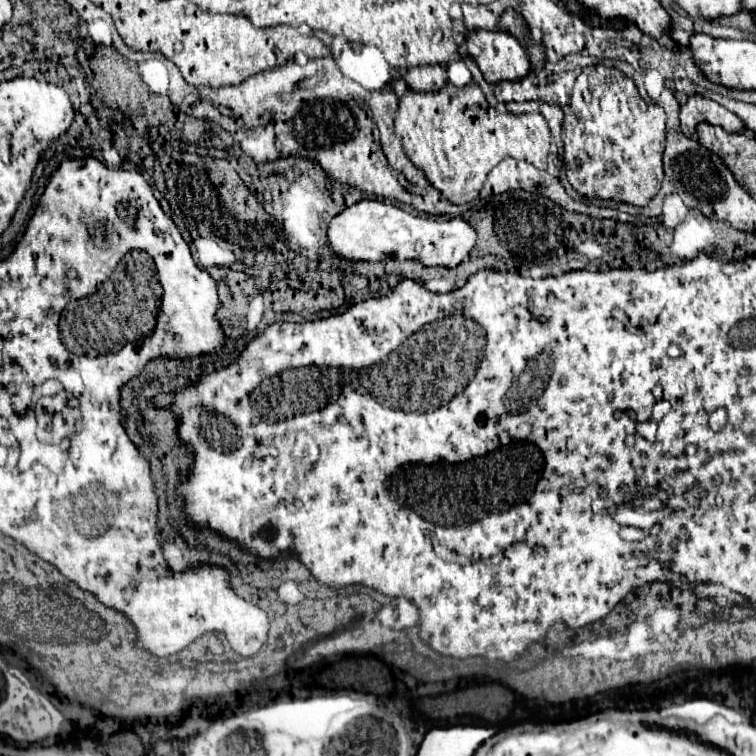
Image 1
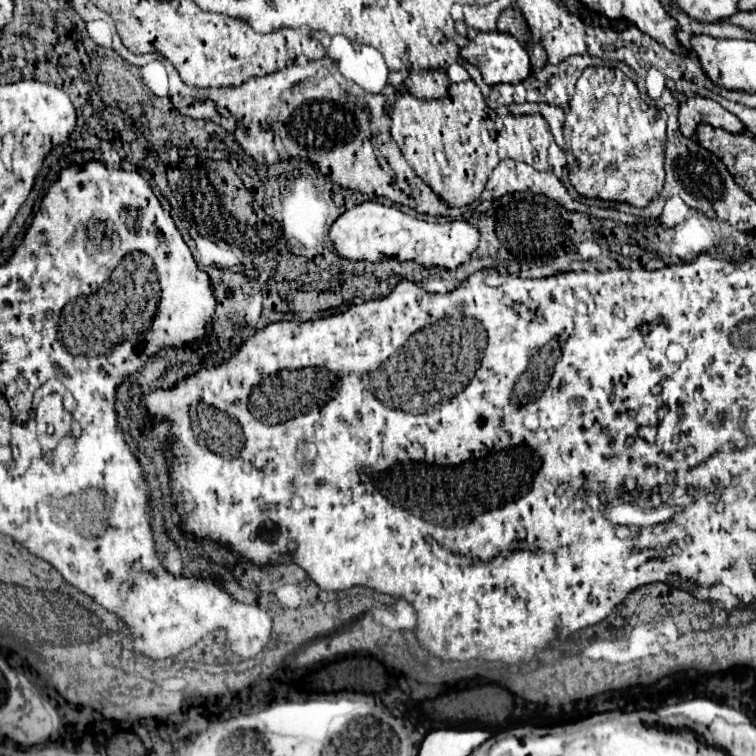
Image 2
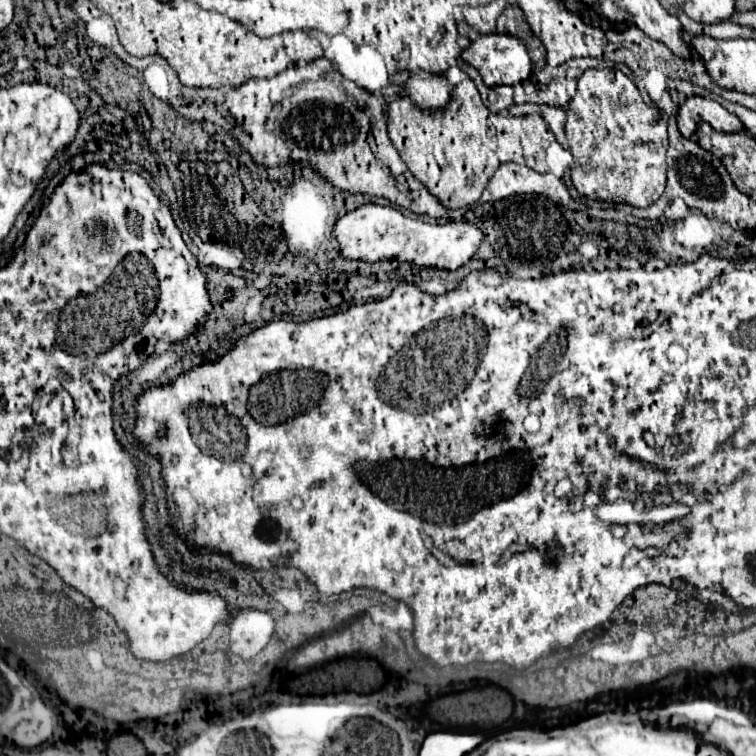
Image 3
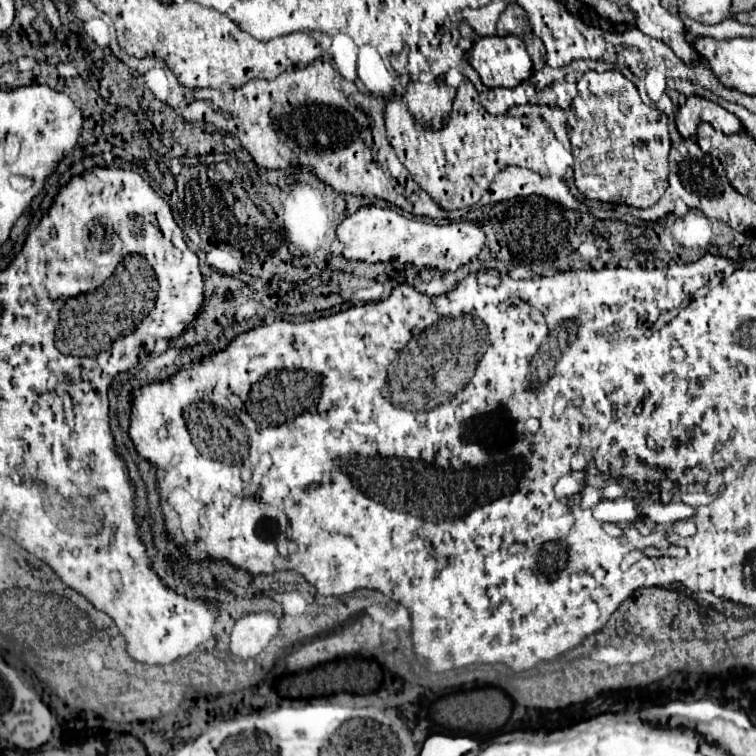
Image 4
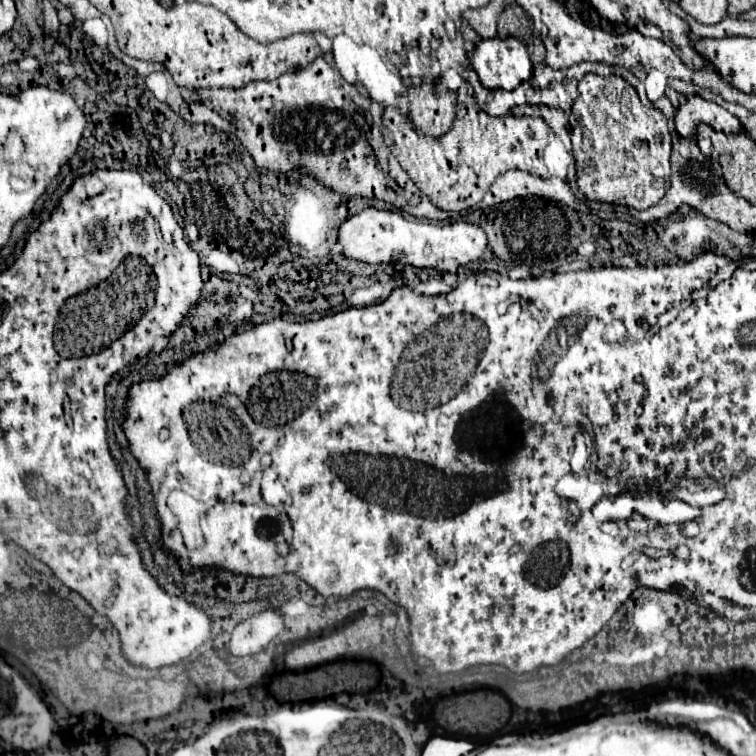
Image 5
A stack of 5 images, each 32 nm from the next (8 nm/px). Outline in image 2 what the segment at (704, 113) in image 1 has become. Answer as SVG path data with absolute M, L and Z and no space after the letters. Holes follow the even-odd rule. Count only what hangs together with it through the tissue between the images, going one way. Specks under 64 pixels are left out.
M692 96L688 98L682 106L680 106L680 130L684 136L692 136L698 128L700 122L712 124L714 128L724 128L726 132L742 132L744 124L732 114L728 112L724 106L720 106L718 102L710 100L710 98L702 98L702 96Z

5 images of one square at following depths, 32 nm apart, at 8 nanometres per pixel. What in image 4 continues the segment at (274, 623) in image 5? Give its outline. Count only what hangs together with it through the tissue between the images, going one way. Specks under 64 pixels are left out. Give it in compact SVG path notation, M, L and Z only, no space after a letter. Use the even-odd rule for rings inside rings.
M272 612L244 614L232 628L232 654L252 658L278 634L278 618Z

